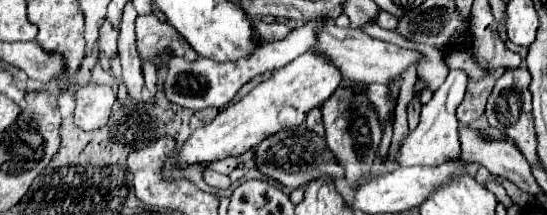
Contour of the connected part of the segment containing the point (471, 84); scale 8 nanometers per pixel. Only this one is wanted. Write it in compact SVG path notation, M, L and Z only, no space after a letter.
M506 68L488 70L482 80L468 80L466 96L456 111L456 117L461 124L470 124L484 114L484 104L492 92L494 82L506 72Z

